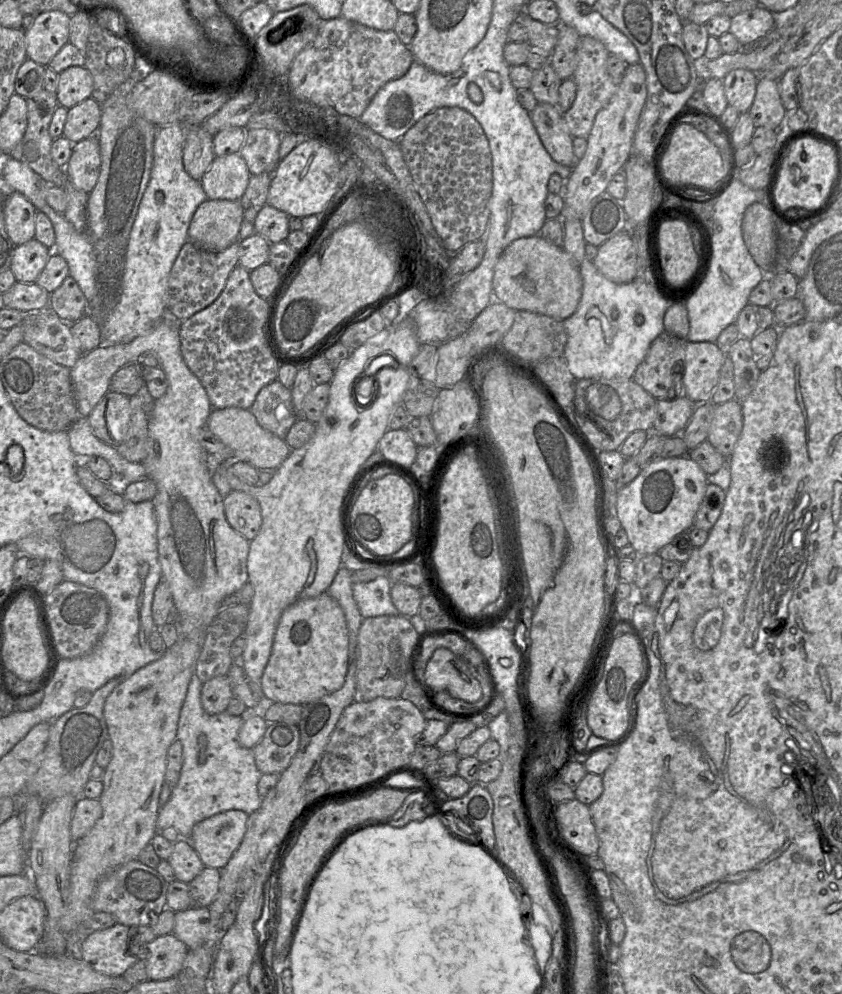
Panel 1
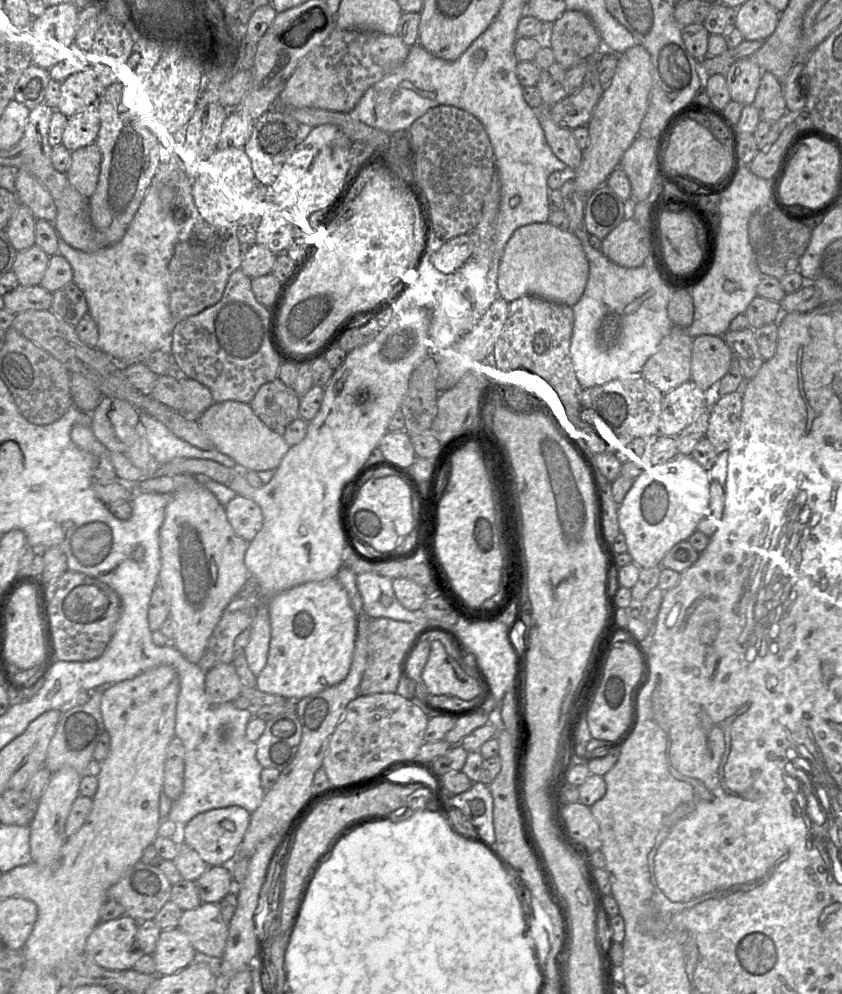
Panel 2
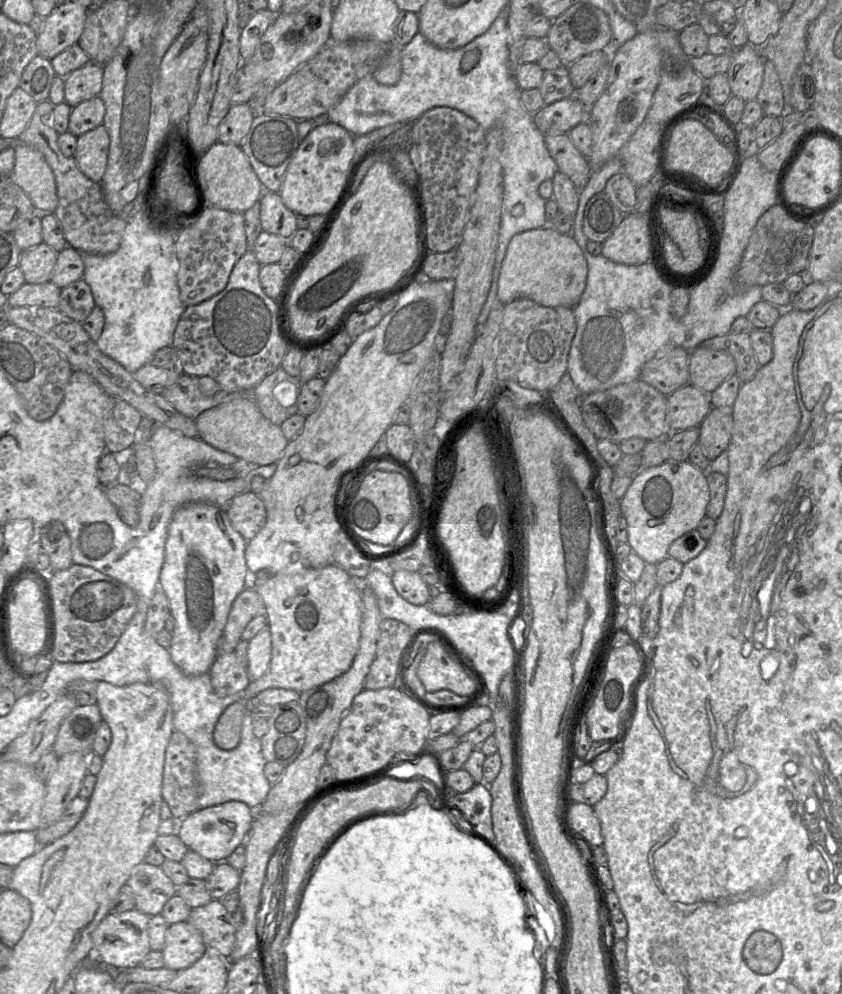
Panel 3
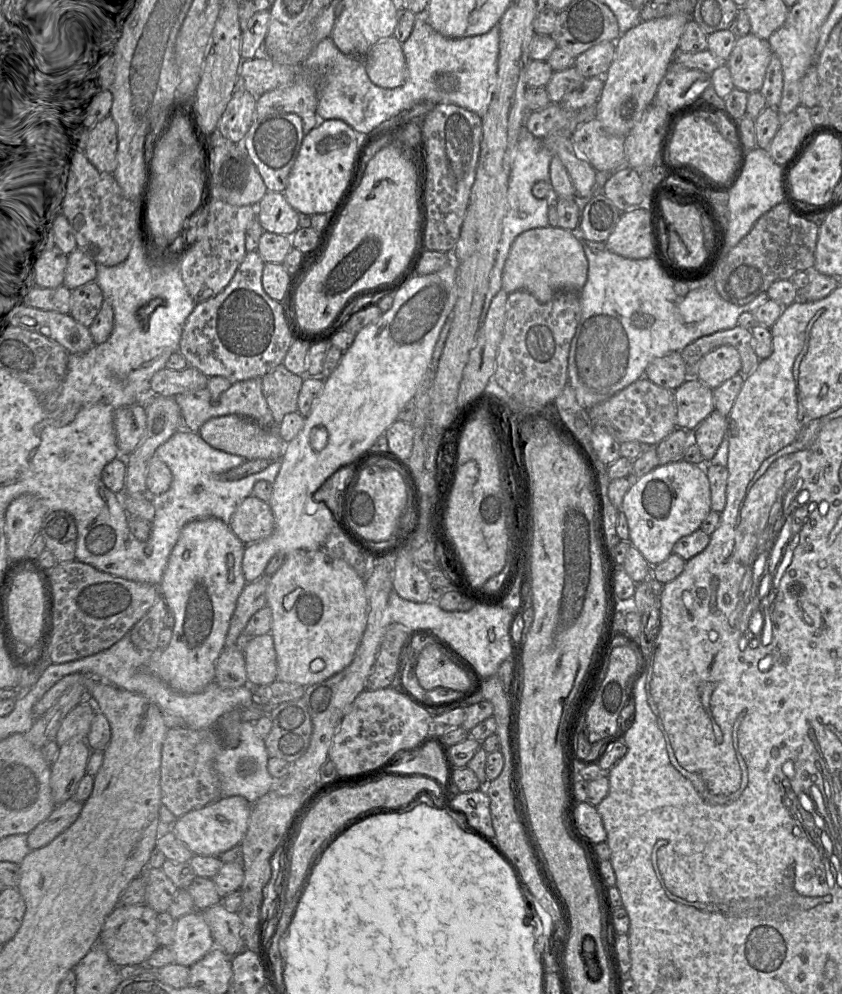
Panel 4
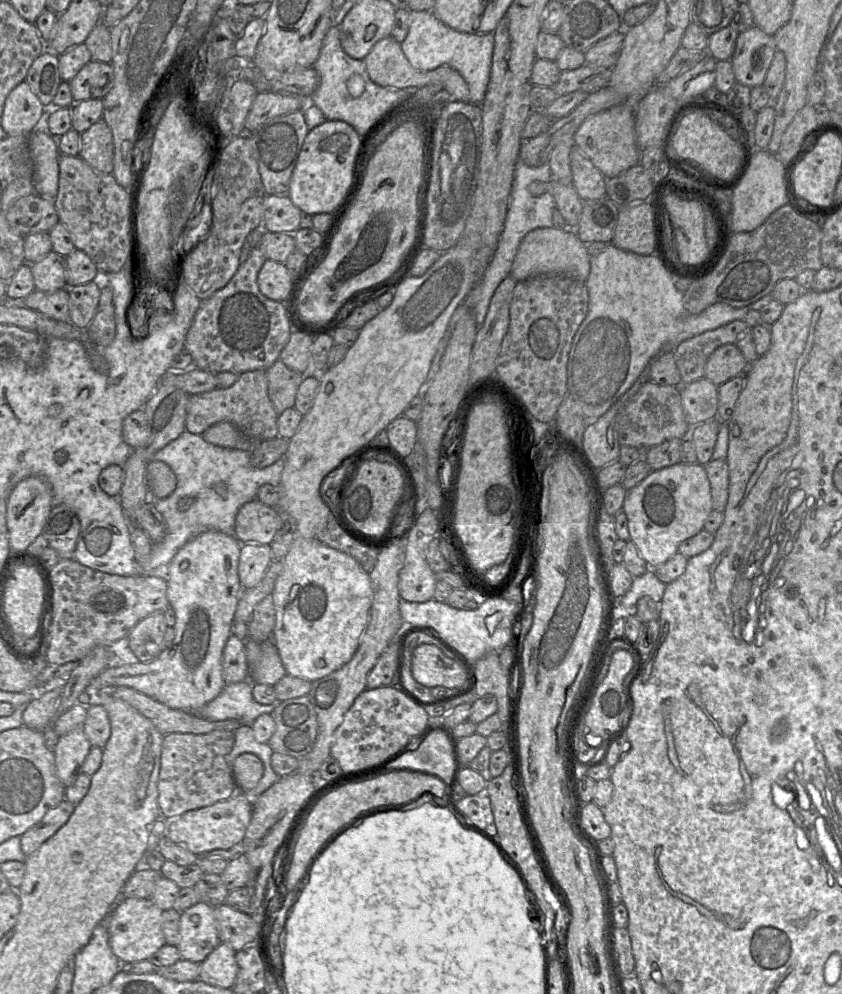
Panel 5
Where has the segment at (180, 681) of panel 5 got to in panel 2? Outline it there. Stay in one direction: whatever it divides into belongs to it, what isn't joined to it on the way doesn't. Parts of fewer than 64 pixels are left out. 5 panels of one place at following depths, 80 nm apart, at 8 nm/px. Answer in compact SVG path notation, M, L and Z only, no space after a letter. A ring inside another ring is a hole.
M203 485L183 487L172 494L160 529L159 584L169 597L170 617L175 622L172 644L191 663L199 663L225 608L246 584L248 543L234 532L224 506Z

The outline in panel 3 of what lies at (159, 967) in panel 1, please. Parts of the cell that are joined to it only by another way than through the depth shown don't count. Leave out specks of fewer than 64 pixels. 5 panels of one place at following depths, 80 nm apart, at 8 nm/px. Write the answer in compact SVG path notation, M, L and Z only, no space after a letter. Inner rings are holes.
M188 920L169 925L162 951L164 967L179 971L191 966L208 950L202 935Z

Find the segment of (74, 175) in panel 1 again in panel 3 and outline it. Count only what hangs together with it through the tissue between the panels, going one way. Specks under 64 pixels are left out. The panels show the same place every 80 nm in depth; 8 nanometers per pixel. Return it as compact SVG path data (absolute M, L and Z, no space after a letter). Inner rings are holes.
M103 124L77 138L74 158L83 174L94 182L101 183L106 172L109 146L110 137Z

